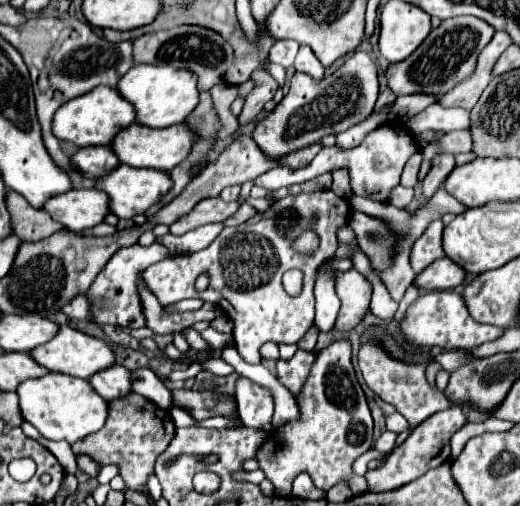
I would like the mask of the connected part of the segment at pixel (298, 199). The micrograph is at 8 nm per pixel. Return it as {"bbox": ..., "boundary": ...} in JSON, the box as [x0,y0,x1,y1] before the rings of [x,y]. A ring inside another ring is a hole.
{"bbox":[143,191,349,365],"boundary":[[[319,191],[319,193],[301,193],[301,195],[289,195],[285,199],[279,199],[267,213],[259,213],[255,219],[237,225],[237,227],[225,227],[221,231],[221,235],[203,251],[191,253],[191,255],[175,255],[175,257],[167,257],[167,261],[159,261],[155,265],[151,265],[145,273],[143,279],[149,285],[149,289],[155,293],[155,297],[159,299],[161,305],[171,305],[177,303],[181,299],[187,297],[199,297],[203,301],[209,301],[213,305],[219,305],[221,311],[233,321],[233,339],[235,339],[235,347],[239,351],[239,355],[243,357],[243,361],[259,365],[261,363],[261,345],[267,341],[273,343],[297,343],[307,329],[313,325],[315,319],[315,297],[313,297],[313,283],[315,283],[315,275],[319,265],[323,265],[325,261],[329,261],[335,255],[337,249],[337,237],[335,231],[349,221],[349,203],[341,197],[337,197],[333,191]],[[313,215],[321,215],[321,247],[317,253],[313,255],[297,255],[291,249],[291,241],[301,233],[301,229],[305,229],[311,221]],[[289,269],[301,269],[305,273],[305,283],[303,283],[303,293],[299,297],[291,297],[283,291],[281,285],[281,277],[285,271]],[[199,273],[209,273],[211,275],[211,285],[199,293],[195,291],[193,283],[197,279]]]}

